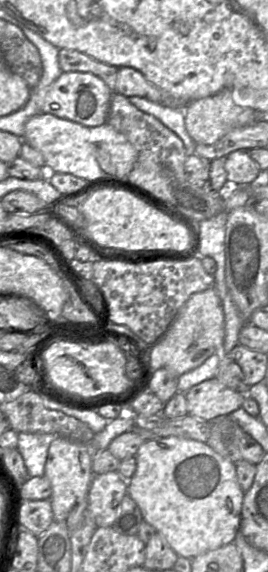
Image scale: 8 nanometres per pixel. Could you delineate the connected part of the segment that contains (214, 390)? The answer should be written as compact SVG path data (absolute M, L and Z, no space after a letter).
M215 377L193 386L185 393L185 398L189 415L198 420L209 421L243 408L244 395Z

